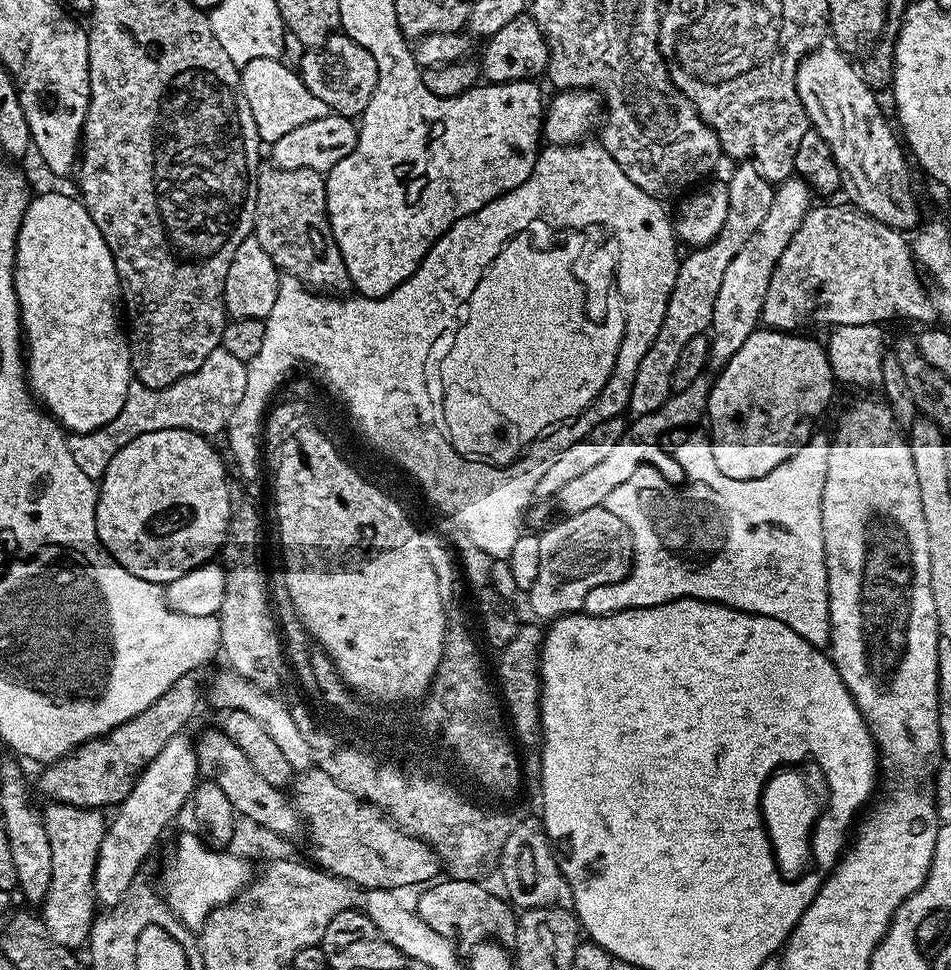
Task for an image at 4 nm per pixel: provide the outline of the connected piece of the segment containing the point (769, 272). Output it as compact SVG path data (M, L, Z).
M803 178L781 180L775 185L775 189L774 202L770 206L770 211L766 213L762 226L758 226L758 230L750 234L750 242L746 242L746 246L742 246L742 250L734 254L734 262L730 262L725 276L722 277L722 287L718 290L718 298L714 298L714 318L710 329L710 356L713 361L729 360L738 350L738 346L742 346L742 342L746 342L746 338L750 338L750 334L756 331L764 315L764 299L766 290L770 290L770 278L774 274L774 266L778 258L782 258L782 250L786 250L798 226L802 226L808 209L813 207L814 192Z

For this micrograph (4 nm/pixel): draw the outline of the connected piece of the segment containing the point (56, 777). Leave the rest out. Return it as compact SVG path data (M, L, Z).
M199 671L187 672L185 676L178 678L178 682L174 682L174 686L170 686L170 690L166 690L166 694L162 694L162 698L158 698L158 702L154 702L142 714L110 730L105 736L87 740L85 744L77 746L75 752L47 765L40 776L40 788L49 796L47 799L57 804L69 804L75 808L93 810L108 810L108 807L111 809L122 803L135 787L136 779L144 768L158 758L158 754L162 754L162 748L166 746L166 742L170 742L170 738L181 735L187 729L184 727L191 722L192 715L196 712L196 703L202 700L200 675Z

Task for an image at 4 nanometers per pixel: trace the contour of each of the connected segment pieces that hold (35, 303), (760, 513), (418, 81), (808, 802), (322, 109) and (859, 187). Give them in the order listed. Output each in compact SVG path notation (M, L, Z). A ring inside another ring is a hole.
M44 192L29 199L16 235L16 266L12 269L12 281L20 307L22 336L26 341L29 389L61 428L75 434L93 432L114 422L118 410L122 410L122 402L126 402L128 387L134 383L134 377L130 340L118 311L120 279L110 246L106 246L102 230L94 226L94 218L90 218L83 203L72 196L64 192Z
M813 438L804 444L798 454L794 454L791 460L782 462L782 466L778 466L774 470L770 470L770 478L761 477L760 481L766 486L766 494L764 498L754 498L748 506L742 506L740 512L728 512L726 516L732 516L730 522L723 522L721 528L704 528L704 536L708 536L708 544L692 544L692 560L689 564L682 564L675 554L666 554L664 544L648 544L648 540L640 540L640 544L636 544L636 532L632 531L632 524L628 525L628 520L622 521L624 528L628 533L628 562L630 571L635 569L636 572L629 572L628 576L620 579L618 582L607 583L603 586L594 586L593 589L586 594L583 602L582 610L592 616L608 616L611 613L618 613L626 609L649 608L650 606L666 605L671 601L677 602L680 606L687 604L695 604L700 608L698 602L703 603L704 608L715 608L719 606L725 611L730 609L738 610L749 616L756 616L762 622L775 622L780 624L786 622L786 626L790 626L790 630L794 630L794 634L802 634L802 638L806 638L806 642L810 642L818 650L824 650L830 644L830 629L828 626L828 575L826 574L826 558L824 557L824 535L822 534L822 490L826 482L826 462L828 461L828 453L825 445L818 442L819 439ZM776 474L780 474L780 492L774 488L770 488L770 484L778 478ZM728 556L728 564L716 564L719 560L724 560ZM778 604L778 614L780 617L774 617L774 606Z
M411 47L407 50L378 52L374 57L374 62L380 62L377 67L377 86L374 88L369 106L358 117L358 142L354 146L354 150L350 154L346 154L346 158L342 158L342 162L338 162L338 166L334 166L327 172L324 185L326 186L328 221L332 227L334 242L338 242L338 250L342 252L342 262L346 262L346 270L348 277L352 280L352 288L360 291L361 297L381 300L383 296L393 292L398 285L407 284L413 279L417 270L423 265L426 254L435 246L436 240L439 236L446 235L454 226L454 222L474 214L482 205L522 186L522 182L526 182L526 178L530 178L530 174L534 170L534 162L542 147L546 96L540 93L539 83L536 80L519 80L505 84L484 82L454 98L438 98L434 94L426 92L426 86L420 77L422 69L416 64Z
M811 762L781 764L760 788L760 815L764 817L764 826L768 830L772 856L784 879L789 882L805 871L804 863L809 863L812 829L826 800L826 789L822 783L824 778L822 766Z
M254 58L254 62L246 62L240 68L240 85L246 103L250 106L250 114L254 114L258 134L265 145L272 145L298 126L306 126L306 122L314 122L314 118L330 115L325 102L316 98L303 84L299 71L283 59Z
M828 42L821 44L812 52L807 52L800 65L796 67L798 98L806 110L810 128L817 131L830 146L834 162L841 172L840 187L843 194L848 195L847 203L859 208L867 216L873 216L878 222L890 225L891 228L915 229L921 223L922 217L920 204L912 193L912 176L908 173L909 157L894 128L892 133L892 128L880 109L881 97L864 81L861 69L857 65L855 68L848 60L851 59L845 53Z

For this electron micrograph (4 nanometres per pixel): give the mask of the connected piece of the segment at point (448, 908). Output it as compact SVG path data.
M451 878L429 883L416 896L414 911L422 922L426 922L426 926L430 926L430 930L443 936L449 938L465 936L468 942L491 938L505 946L515 945L517 913L503 895L495 896L490 889L483 888L484 886L483 883L474 880Z

